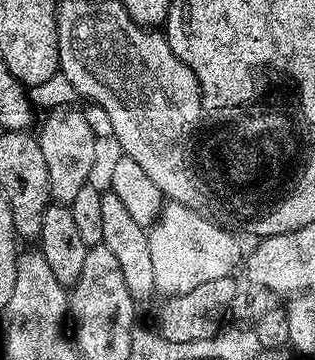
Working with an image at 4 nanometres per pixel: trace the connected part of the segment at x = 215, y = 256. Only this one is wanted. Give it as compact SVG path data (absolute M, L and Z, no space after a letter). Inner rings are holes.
M164 202L163 210L155 218L147 236L155 290L163 297L189 293L189 289L197 289L197 285L205 285L205 281L228 277L231 270L241 263L239 243L235 240L238 238L202 210L194 211L184 203Z

